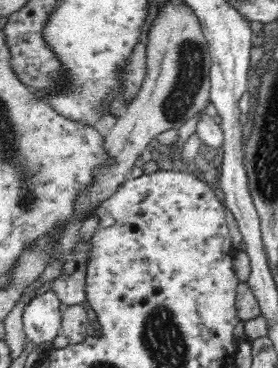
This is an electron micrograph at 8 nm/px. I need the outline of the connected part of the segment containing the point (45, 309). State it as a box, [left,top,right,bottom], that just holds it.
[20,285,62,349]

